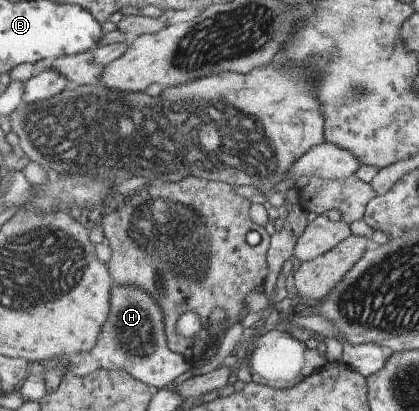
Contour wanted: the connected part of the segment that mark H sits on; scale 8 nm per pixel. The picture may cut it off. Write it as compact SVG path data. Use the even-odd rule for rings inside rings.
M114 283L109 318L102 328L94 349L67 356L69 365L61 368L63 373L68 373L69 369L85 378L101 369L124 370L155 390L170 387L184 371L192 367L185 356L169 346L165 311L159 301L146 288L134 284Z

